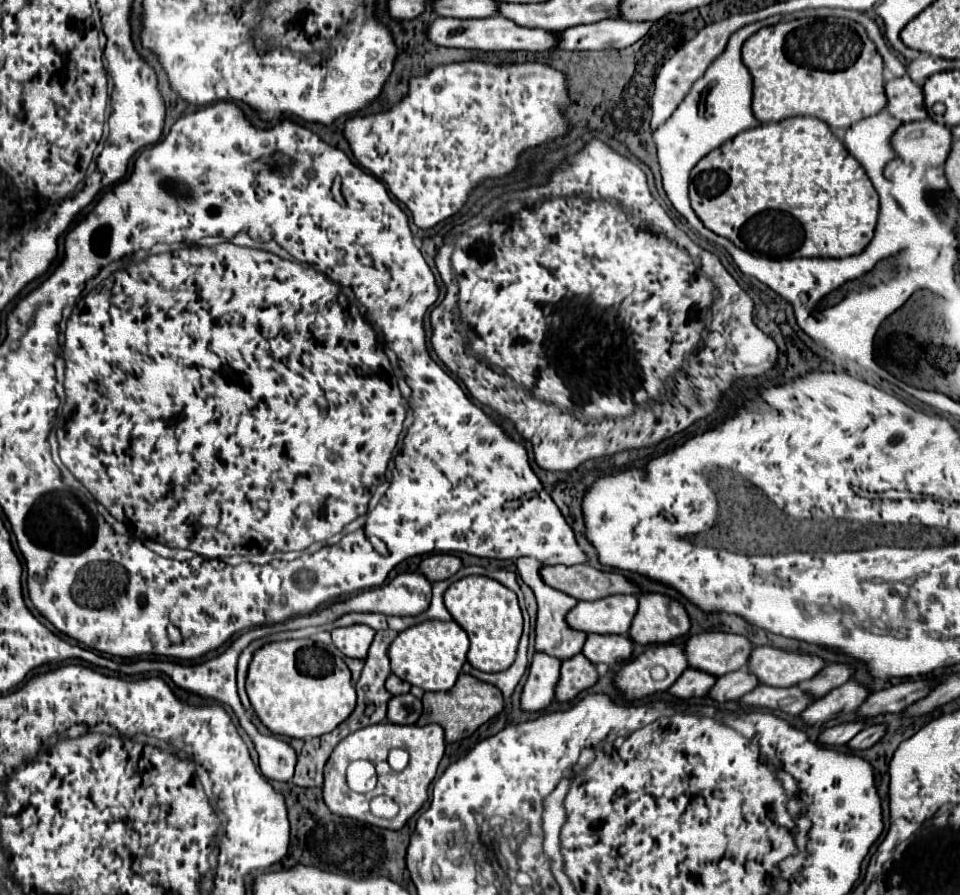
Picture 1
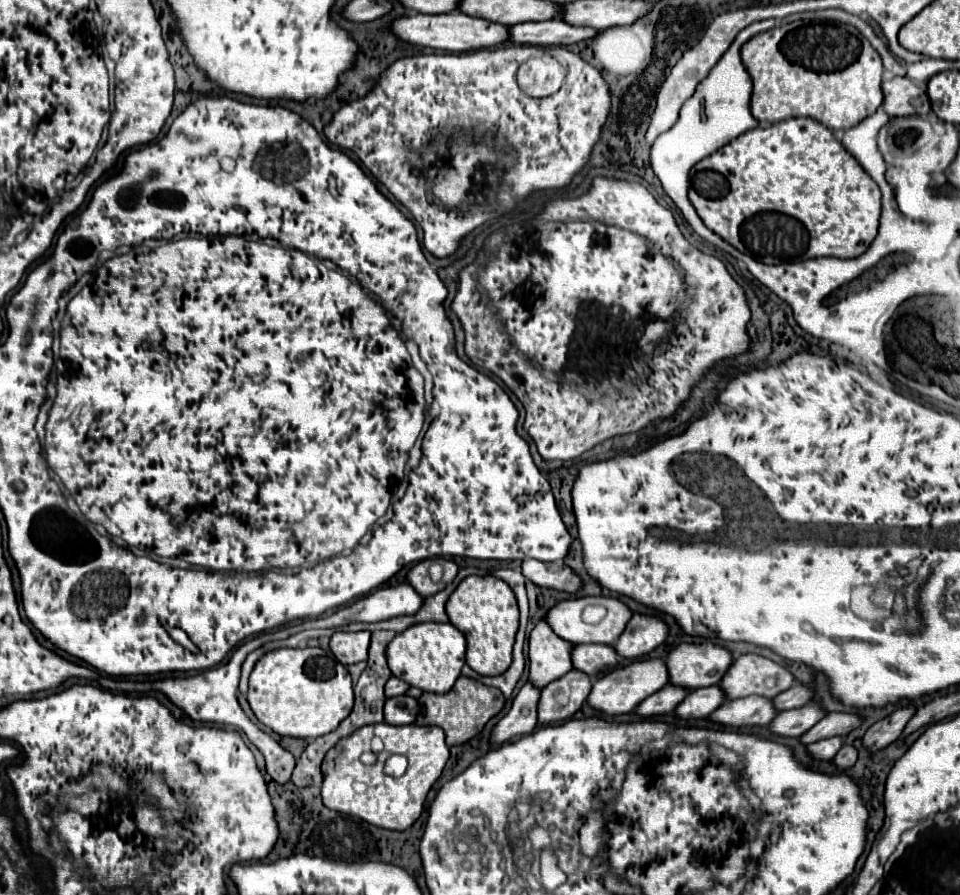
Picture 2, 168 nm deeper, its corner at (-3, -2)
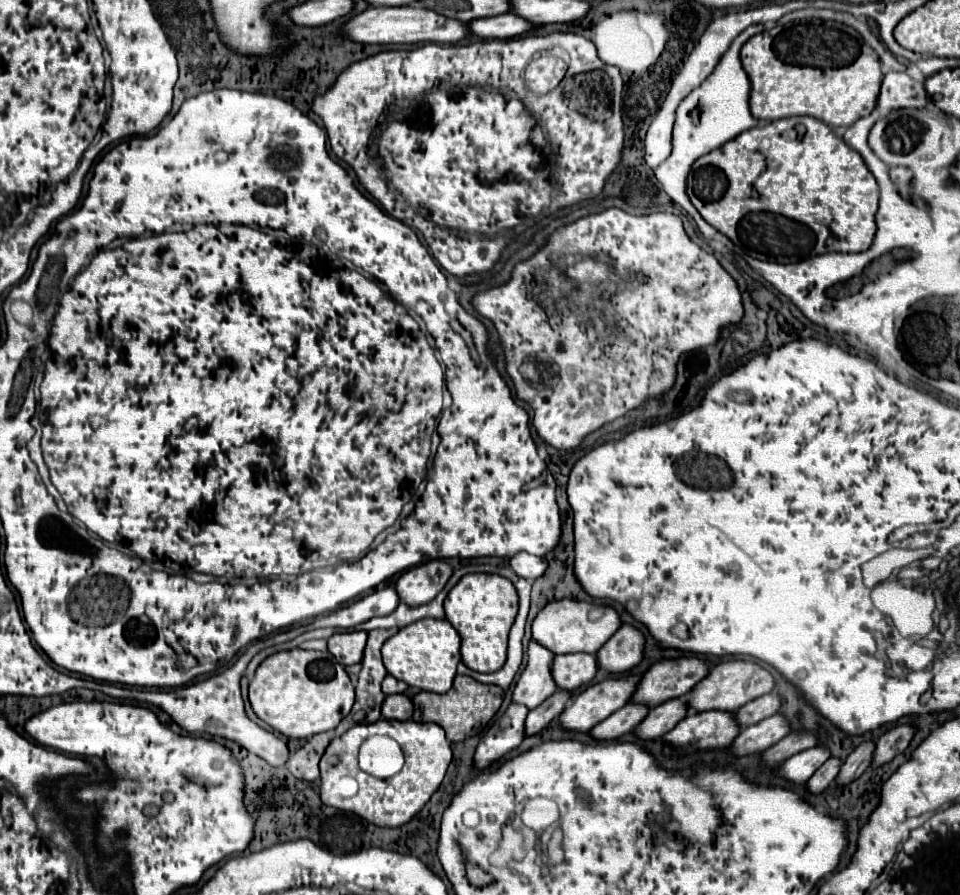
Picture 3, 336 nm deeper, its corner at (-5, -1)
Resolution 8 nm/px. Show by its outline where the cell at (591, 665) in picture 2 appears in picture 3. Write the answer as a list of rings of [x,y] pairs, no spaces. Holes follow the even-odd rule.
[[[570,654],[570,656],[556,656],[552,662],[554,682],[558,688],[576,690],[592,682],[598,672],[598,660],[590,654]]]

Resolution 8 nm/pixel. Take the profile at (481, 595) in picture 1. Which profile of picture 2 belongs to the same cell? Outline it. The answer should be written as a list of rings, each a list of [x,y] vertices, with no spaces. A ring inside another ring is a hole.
[[[470,575],[450,595],[446,613],[466,637],[466,663],[480,675],[502,675],[512,663],[512,641],[518,629],[518,605],[512,589],[492,575]]]

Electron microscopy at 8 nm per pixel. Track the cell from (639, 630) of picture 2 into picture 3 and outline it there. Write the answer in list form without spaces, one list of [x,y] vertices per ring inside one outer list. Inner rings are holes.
[[[624,624],[606,642],[606,646],[602,646],[598,650],[598,654],[596,654],[598,666],[606,668],[612,674],[628,672],[630,668],[640,664],[640,660],[644,658],[644,644],[646,644],[644,634],[638,628]]]

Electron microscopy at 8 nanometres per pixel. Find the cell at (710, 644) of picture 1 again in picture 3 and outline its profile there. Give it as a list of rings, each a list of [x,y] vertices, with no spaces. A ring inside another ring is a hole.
[[[680,656],[672,660],[660,660],[650,666],[642,676],[642,684],[634,692],[632,702],[644,702],[650,708],[686,696],[706,674],[710,666],[698,656]]]

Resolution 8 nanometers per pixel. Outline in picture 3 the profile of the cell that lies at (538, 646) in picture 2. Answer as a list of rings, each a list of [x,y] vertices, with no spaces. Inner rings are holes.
[[[530,640],[528,664],[514,688],[514,702],[524,704],[528,708],[536,708],[556,692],[558,686],[554,684],[550,668],[552,660],[554,652],[542,648],[536,640]]]

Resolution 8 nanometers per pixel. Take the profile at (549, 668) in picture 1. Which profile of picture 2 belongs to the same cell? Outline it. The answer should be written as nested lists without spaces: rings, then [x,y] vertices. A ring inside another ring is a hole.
[[[524,685],[512,701],[510,711],[496,723],[492,729],[490,743],[502,745],[516,737],[528,735],[536,729],[536,705],[538,705],[540,691],[532,689],[532,685]]]

